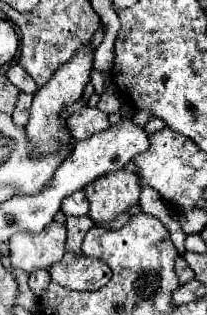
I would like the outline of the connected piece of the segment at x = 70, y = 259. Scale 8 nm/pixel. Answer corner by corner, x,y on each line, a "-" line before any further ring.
68,217
66,227
66,253
60,263
50,267
50,281
66,289
100,289
110,281
110,267
106,263
98,263
82,255
80,249
84,235
88,233
88,229
94,227
94,223
90,221
90,217

